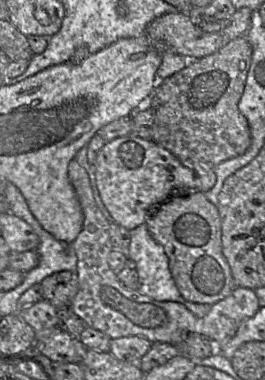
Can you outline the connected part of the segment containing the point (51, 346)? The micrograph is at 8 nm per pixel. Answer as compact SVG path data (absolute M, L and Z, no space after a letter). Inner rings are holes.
M59 327L35 331L35 345L42 355L61 363L79 364L88 351L78 338Z

